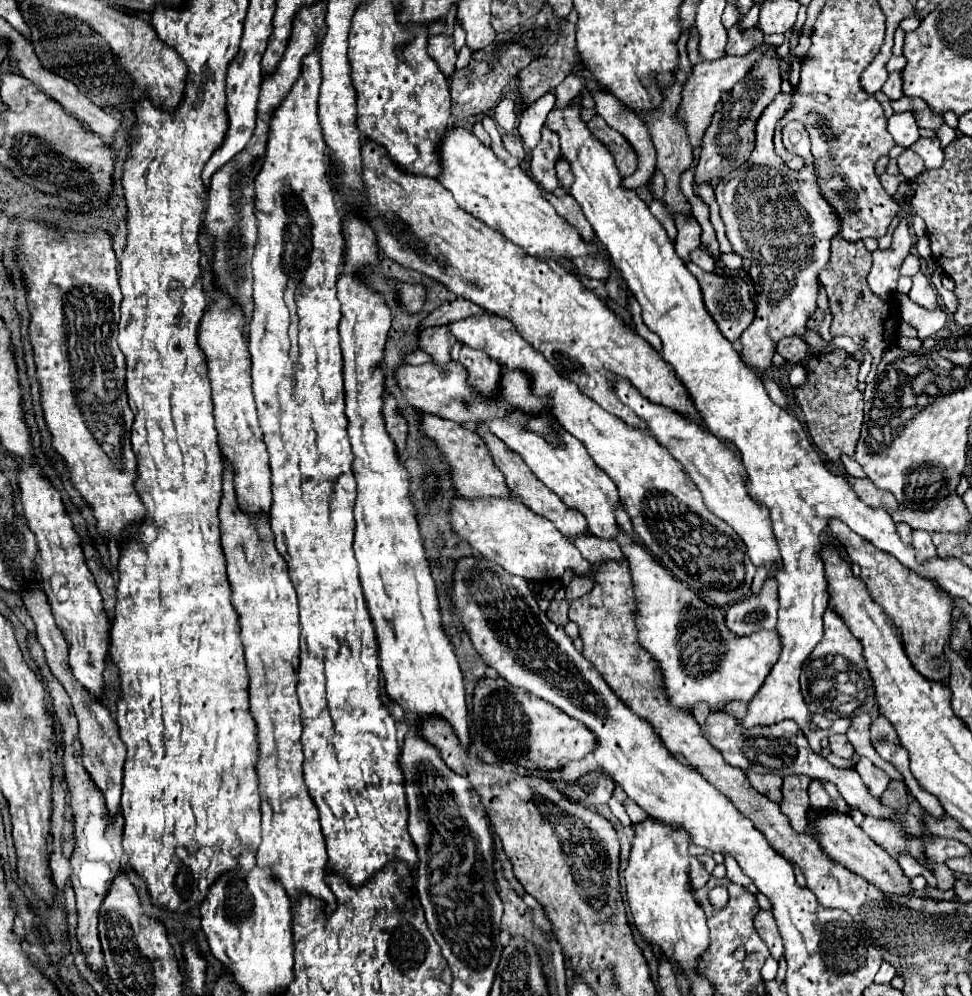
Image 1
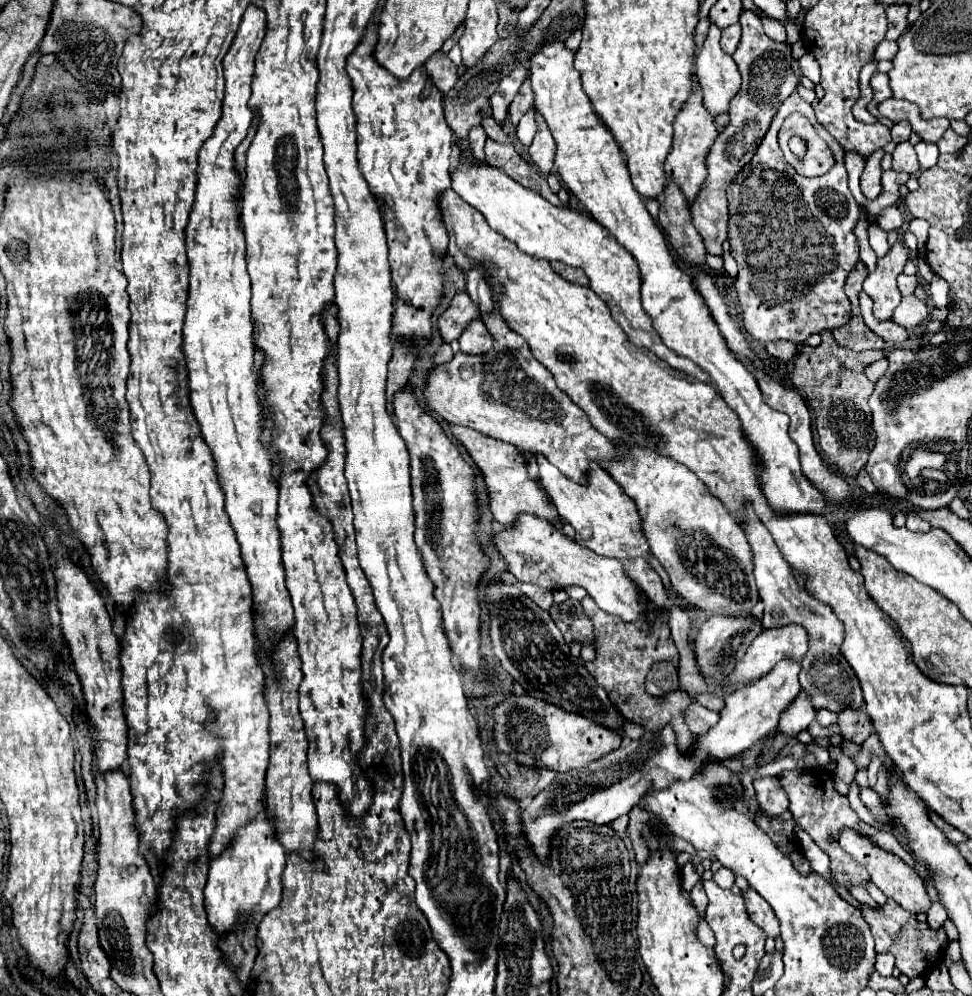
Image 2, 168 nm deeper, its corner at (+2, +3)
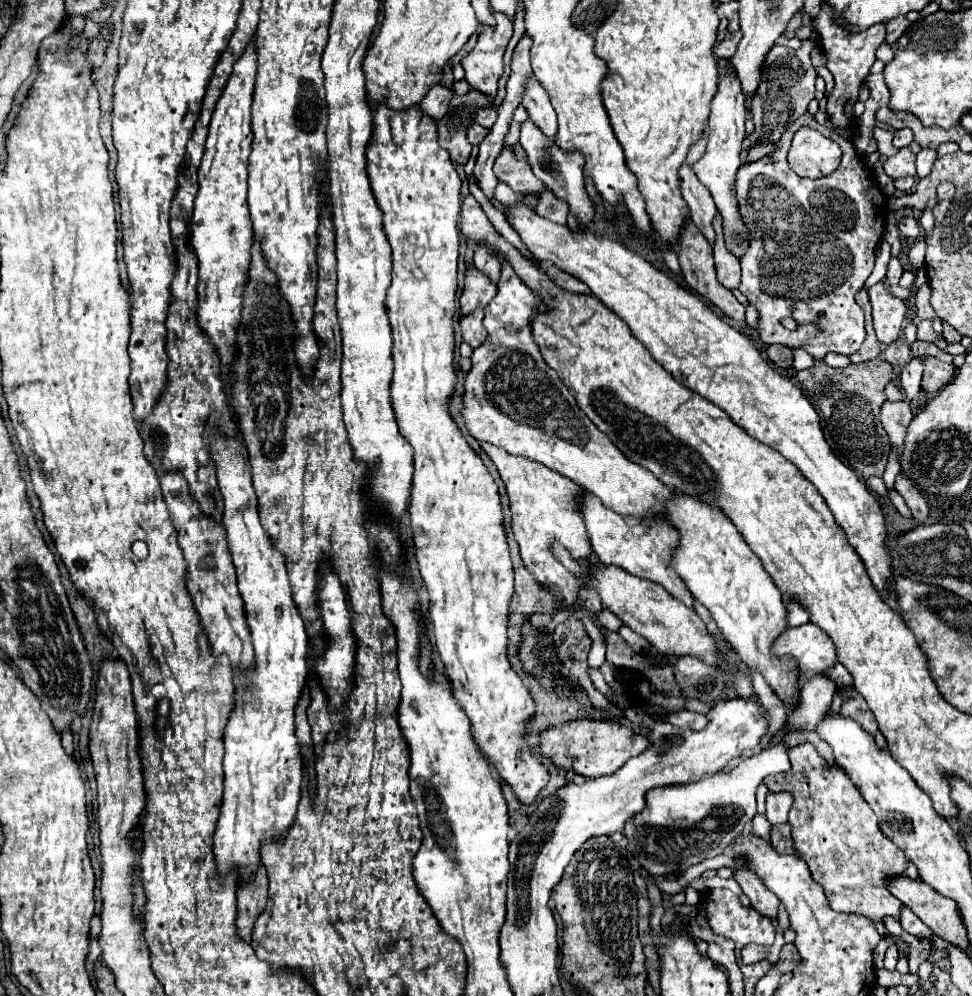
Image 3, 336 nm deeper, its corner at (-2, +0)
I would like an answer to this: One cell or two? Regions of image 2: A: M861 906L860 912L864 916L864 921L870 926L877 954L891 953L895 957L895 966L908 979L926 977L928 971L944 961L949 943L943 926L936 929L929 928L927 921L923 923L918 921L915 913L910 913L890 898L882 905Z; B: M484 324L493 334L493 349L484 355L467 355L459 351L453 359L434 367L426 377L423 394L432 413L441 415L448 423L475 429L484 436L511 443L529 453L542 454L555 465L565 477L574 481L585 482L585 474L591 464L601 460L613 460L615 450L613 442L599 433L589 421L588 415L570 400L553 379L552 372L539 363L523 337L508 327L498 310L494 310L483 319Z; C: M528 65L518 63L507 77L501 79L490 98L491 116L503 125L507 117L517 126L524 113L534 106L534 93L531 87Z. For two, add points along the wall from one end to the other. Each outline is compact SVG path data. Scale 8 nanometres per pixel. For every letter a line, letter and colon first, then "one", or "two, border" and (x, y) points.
A: one
B: one
C: two, border (528, 71), (508, 105), (508, 115)

